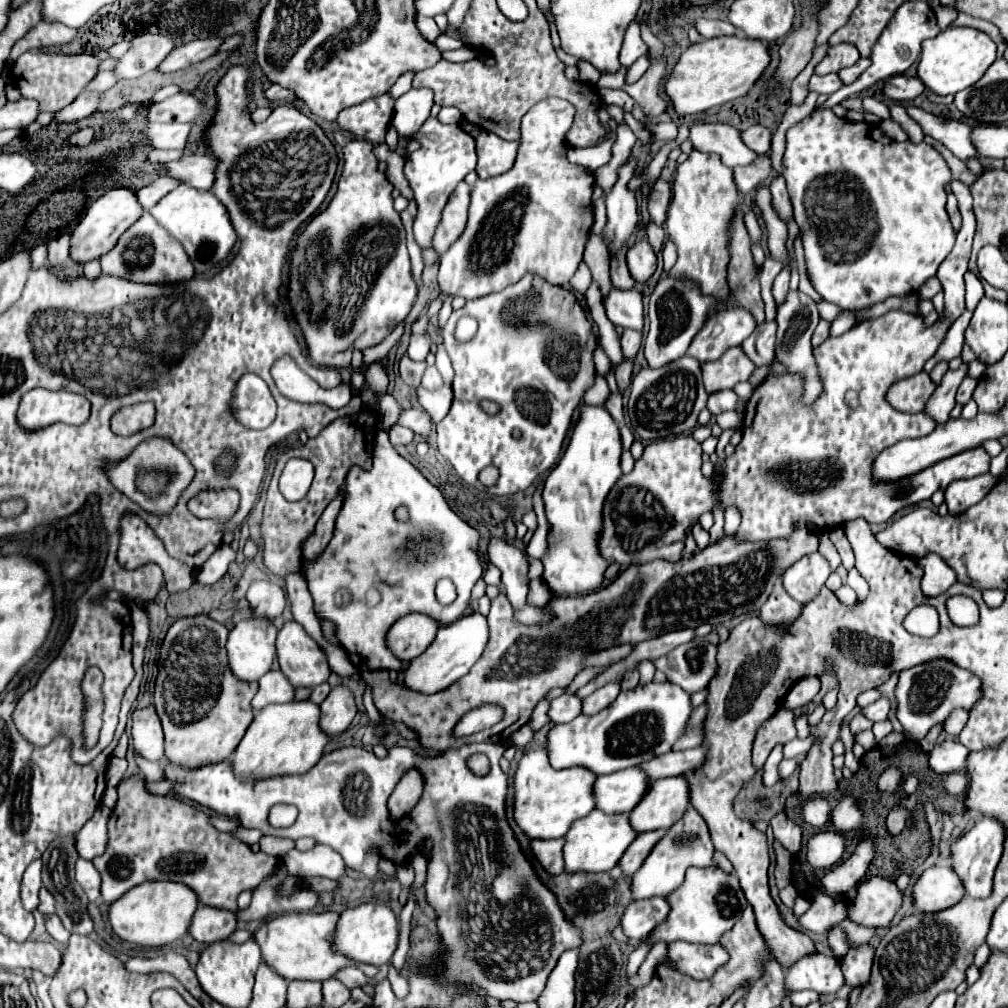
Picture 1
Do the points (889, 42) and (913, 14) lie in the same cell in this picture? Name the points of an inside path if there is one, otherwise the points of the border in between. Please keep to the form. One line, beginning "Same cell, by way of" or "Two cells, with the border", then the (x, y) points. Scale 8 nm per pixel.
Same cell, by way of (905, 28)

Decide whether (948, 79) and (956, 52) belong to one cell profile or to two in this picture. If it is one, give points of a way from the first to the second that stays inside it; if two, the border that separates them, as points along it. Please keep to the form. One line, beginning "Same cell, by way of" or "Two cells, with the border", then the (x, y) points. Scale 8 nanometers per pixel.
Same cell, by way of (950, 66)

